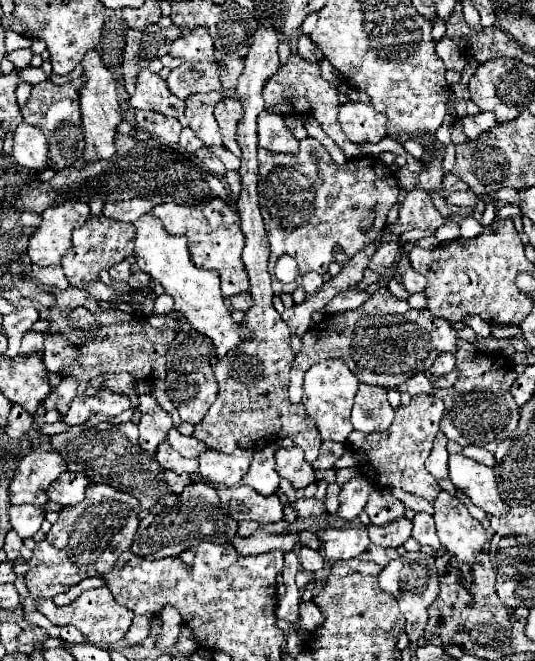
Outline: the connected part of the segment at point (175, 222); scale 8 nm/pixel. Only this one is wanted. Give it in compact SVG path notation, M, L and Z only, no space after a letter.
M215 197L207 203L199 205L177 205L177 203L161 203L153 207L155 217L159 217L169 233L185 235L189 243L191 259L195 265L203 269L215 269L221 275L221 291L223 297L231 297L237 293L247 293L249 281L247 271L241 261L241 251L245 247L245 235L239 225L239 213L225 199Z

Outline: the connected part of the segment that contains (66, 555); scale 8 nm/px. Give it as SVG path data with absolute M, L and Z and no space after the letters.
M89 485L81 503L63 507L59 521L51 527L49 535L35 545L33 557L25 561L29 565L29 571L25 573L25 585L29 589L29 597L23 601L25 619L45 628L51 637L59 638L60 628L37 613L33 609L33 601L63 593L87 577L109 573L115 567L119 555L129 551L133 545L133 535L139 525L139 511L139 501L135 497L111 485Z

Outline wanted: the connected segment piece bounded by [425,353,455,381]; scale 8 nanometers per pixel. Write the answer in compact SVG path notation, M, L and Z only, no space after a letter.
M443 353L435 359L435 365L425 375L427 375L429 381L435 381L437 377L443 377L453 369L455 369L455 355L453 353Z

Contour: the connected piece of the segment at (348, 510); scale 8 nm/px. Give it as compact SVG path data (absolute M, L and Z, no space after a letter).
M353 477L349 479L339 493L339 511L337 515L345 521L353 521L355 517L359 517L367 505L367 497L373 491L373 485L365 479L365 477Z

